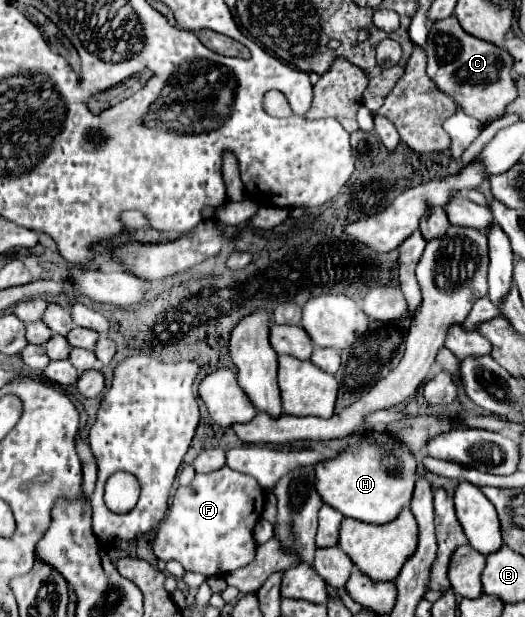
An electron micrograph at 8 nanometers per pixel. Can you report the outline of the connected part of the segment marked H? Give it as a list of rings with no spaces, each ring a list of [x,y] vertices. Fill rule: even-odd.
[[[368,433],[368,441],[356,447],[346,447],[326,461],[318,461],[314,467],[316,489],[324,503],[338,509],[344,517],[358,517],[364,523],[388,523],[404,505],[410,503],[416,483],[416,459],[414,453],[392,435]]]

